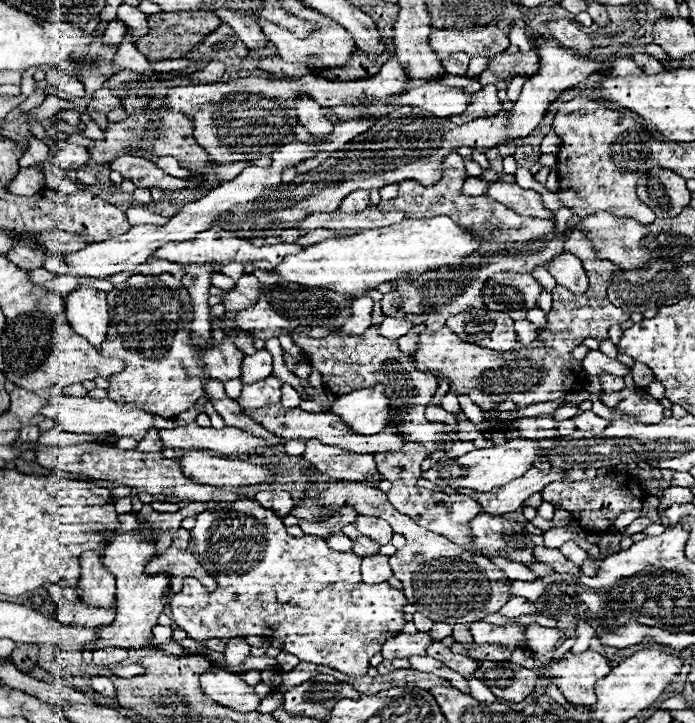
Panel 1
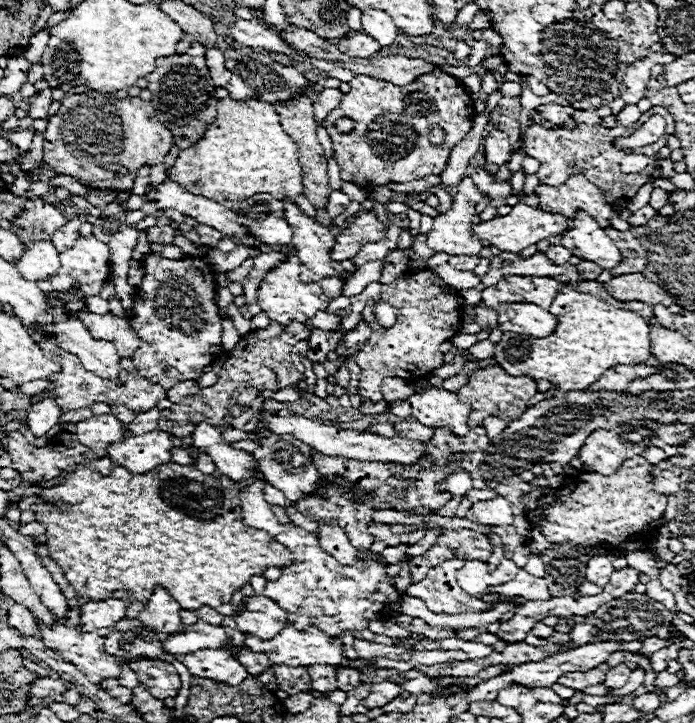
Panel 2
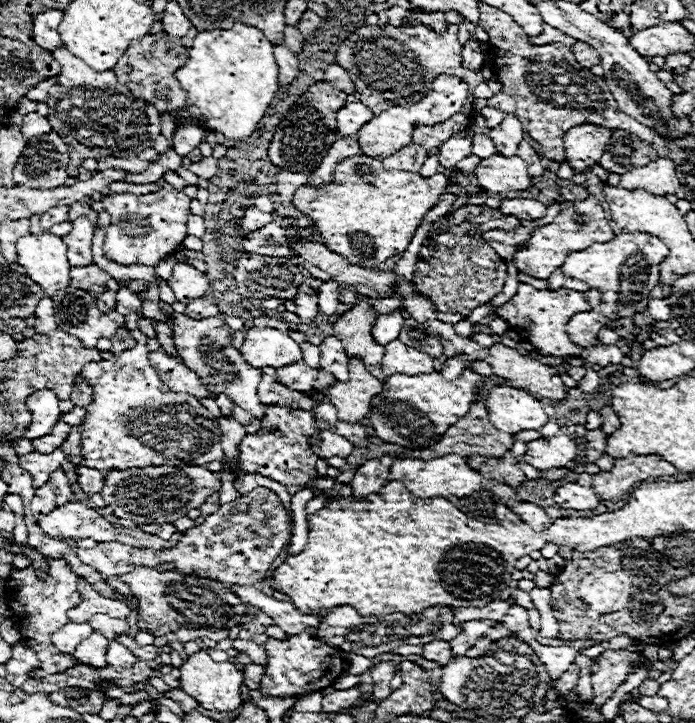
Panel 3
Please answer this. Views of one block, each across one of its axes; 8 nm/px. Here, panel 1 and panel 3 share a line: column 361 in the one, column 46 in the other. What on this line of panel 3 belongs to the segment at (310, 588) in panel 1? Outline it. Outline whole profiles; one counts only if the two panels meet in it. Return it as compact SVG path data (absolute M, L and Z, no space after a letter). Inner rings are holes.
M46 556L46 564L48 564L48 576L46 578L40 578L32 566L24 568L24 570L18 570L12 566L10 576L6 578L6 600L8 600L8 606L12 610L12 620L18 626L22 642L30 650L34 650L38 660L42 662L38 670L30 672L30 678L44 678L48 674L64 672L64 670L78 664L78 660L74 656L58 652L50 640L52 632L60 630L64 624L70 622L66 612L80 602L80 594L76 588L78 576L70 570L66 558L48 558Z

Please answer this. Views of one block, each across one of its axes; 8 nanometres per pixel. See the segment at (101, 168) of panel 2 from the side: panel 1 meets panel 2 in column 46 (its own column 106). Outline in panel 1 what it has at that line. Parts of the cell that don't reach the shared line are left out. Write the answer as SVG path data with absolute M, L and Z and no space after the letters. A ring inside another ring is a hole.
M162 106L154 108L154 112L148 112L148 108L138 108L130 112L122 122L110 122L102 130L104 138L96 140L94 146L88 148L88 154L96 164L110 164L114 158L124 156L124 154L150 156L150 158L182 156L182 158L176 158L182 168L188 168L198 174L214 172L214 162L208 158L204 148L200 148L196 140L190 136L190 124L192 120L184 116L182 112L170 112Z

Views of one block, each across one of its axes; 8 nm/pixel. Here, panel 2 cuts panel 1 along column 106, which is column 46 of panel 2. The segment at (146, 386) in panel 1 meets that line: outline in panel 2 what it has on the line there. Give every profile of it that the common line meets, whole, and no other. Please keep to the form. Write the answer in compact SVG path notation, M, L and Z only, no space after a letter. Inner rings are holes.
M32 328L32 340L36 340L36 344L40 344L40 350L50 358L50 360L56 360L62 370L48 376L48 382L50 386L46 390L54 390L56 392L56 404L60 404L62 412L68 412L68 410L78 410L78 408L84 408L84 406L92 406L96 402L104 402L104 404L124 404L126 408L132 408L136 414L140 412L148 412L156 406L158 400L166 398L166 390L160 386L160 384L152 384L150 380L142 378L138 374L138 370L134 366L120 366L120 384L116 384L114 380L104 380L100 376L96 376L94 372L88 372L82 362L70 354L70 352L64 352L58 344L56 344L56 338L50 338L46 336L40 328Z

